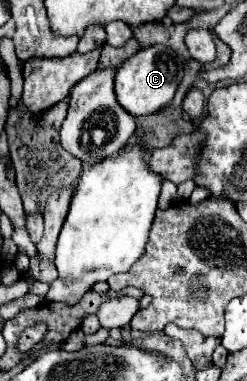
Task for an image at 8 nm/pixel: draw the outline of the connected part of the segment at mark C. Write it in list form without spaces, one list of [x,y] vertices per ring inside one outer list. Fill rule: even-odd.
[[[152,45],[152,47],[140,49],[136,55],[126,59],[122,67],[116,71],[116,77],[114,77],[116,99],[134,117],[146,117],[146,115],[158,113],[160,109],[172,103],[174,93],[182,81],[182,75],[184,75],[184,63],[170,47]]]

